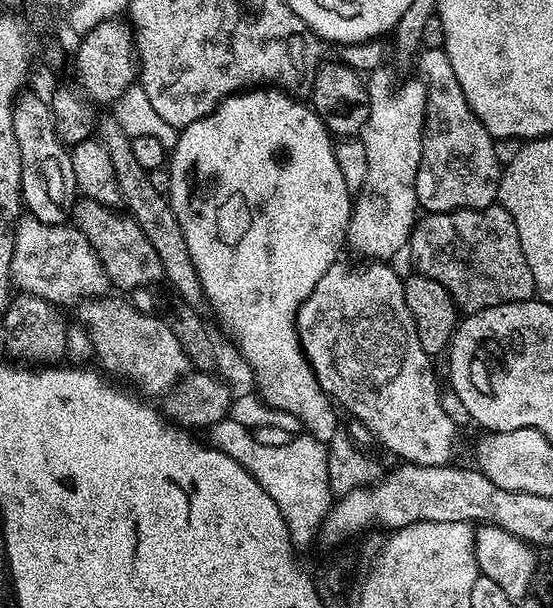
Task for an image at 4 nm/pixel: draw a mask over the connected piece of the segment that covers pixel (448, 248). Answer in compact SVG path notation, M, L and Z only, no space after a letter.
M500 204L482 210L426 213L409 235L407 254L417 265L416 273L439 280L451 292L461 312L486 310L501 302L527 302L535 294L531 268L527 268L515 220Z

